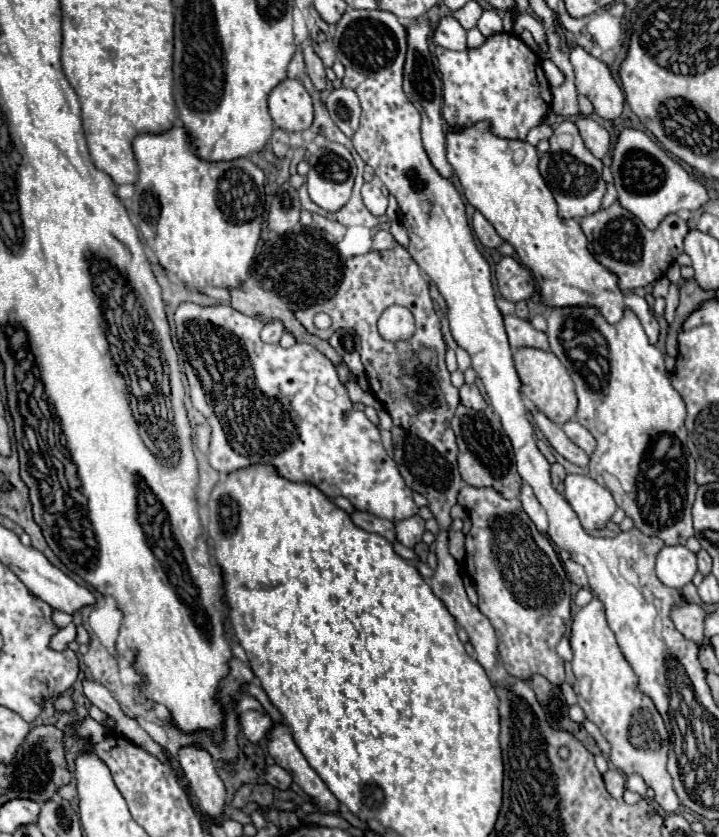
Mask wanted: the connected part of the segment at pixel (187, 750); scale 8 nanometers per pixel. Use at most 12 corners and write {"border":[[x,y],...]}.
{"border":[[178,749],[178,763],[200,807],[218,821],[226,789],[210,753]]}

